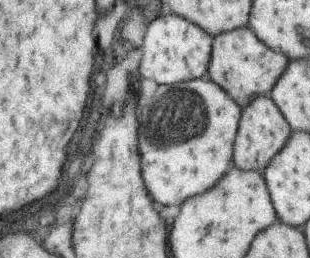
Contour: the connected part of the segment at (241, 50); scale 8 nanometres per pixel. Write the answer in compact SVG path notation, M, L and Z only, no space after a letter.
M248 26L229 31L213 38L213 54L210 56L209 75L211 81L223 84L227 94L244 109L253 98L268 95L289 66L285 54L267 46Z

